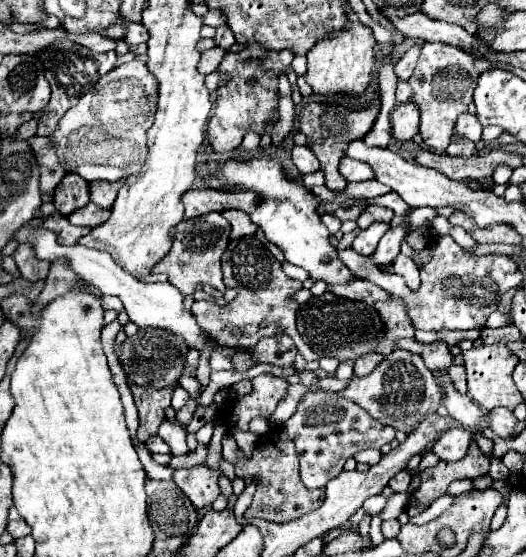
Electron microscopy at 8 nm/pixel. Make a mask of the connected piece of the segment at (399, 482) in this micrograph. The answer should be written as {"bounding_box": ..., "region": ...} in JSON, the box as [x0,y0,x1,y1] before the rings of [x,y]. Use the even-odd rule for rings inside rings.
{"bounding_box":[387,471,411,493],"region":[[[399,471],[387,485],[395,491],[395,493],[407,493],[409,491],[409,483],[411,483],[411,475],[407,471]]]}

